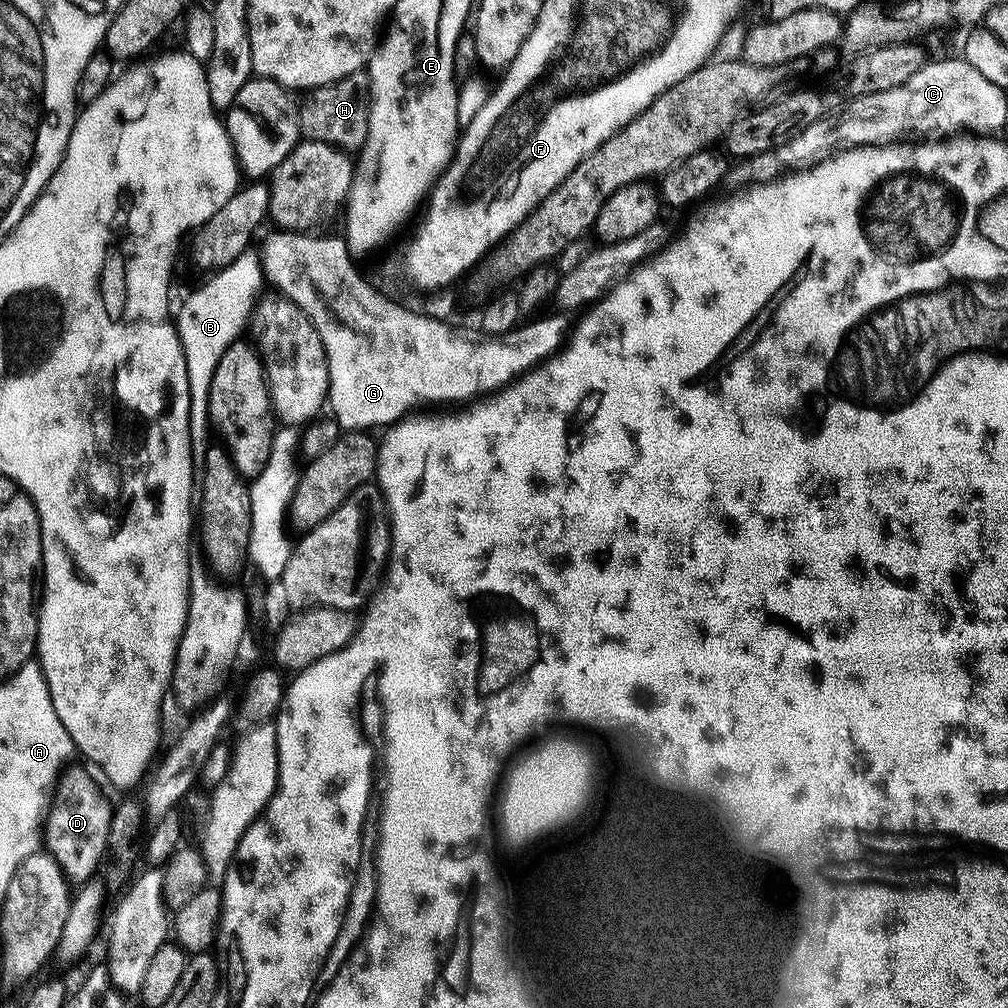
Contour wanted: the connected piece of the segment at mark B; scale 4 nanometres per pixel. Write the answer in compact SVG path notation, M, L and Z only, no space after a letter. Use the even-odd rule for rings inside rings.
M255 251L243 252L234 262L225 268L217 268L201 288L196 288L184 300L180 313L175 313L176 333L180 335L180 345L186 358L186 374L190 382L190 454L196 452L196 460L200 460L200 452L206 454L210 447L208 432L208 399L210 398L210 382L214 382L214 370L218 370L218 362L222 362L222 354L234 341L241 339L243 330L254 316L258 304L256 295L260 287L265 287L264 266Z

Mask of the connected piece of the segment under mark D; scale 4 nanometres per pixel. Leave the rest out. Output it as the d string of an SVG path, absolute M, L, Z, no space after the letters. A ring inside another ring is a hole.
M87 767L71 768L58 782L42 838L46 851L60 864L69 881L87 882L97 875L105 859L113 805L108 804L103 790L96 785L97 777L92 777Z

